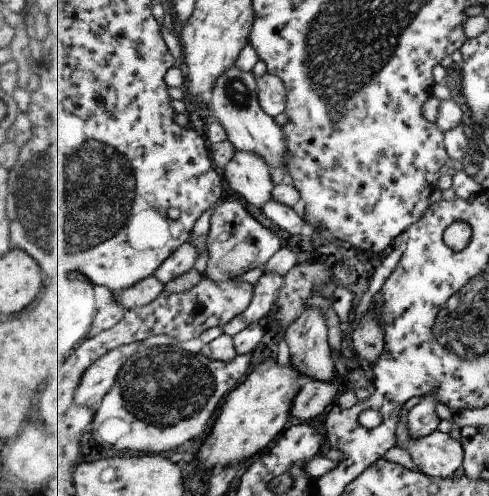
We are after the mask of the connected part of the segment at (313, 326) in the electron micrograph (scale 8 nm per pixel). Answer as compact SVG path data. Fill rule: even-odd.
M309 308L303 320L297 320L287 330L295 368L318 381L329 382L335 376L335 361L331 358L329 324L321 308Z

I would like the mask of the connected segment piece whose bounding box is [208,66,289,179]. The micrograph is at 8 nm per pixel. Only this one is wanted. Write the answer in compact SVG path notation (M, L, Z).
M237 66L229 68L223 76L219 76L217 84L215 84L215 88L213 88L213 93L208 99L216 120L221 122L227 131L229 142L231 142L235 148L238 148L238 150L249 150L249 152L253 152L253 154L259 154L263 160L267 160L267 164L269 164L271 168L282 167L288 179L288 173L286 172L287 164L289 164L287 136L285 136L283 132L283 126L277 124L276 118L271 118L271 116L263 110L262 104L259 102L256 76L253 76L253 72L245 72L241 68L237 68Z

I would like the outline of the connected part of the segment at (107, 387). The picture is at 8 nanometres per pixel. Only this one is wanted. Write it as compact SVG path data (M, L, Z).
M137 343L121 346L93 362L81 378L81 384L75 392L74 405L95 409L97 404L101 404L117 382L125 362L131 360L130 357L137 354L139 348Z

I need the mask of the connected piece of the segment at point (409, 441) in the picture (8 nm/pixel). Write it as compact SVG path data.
M408 423L397 427L397 445L406 450L418 470L434 479L448 479L464 466L464 446L448 433L436 430L425 438L413 438Z

